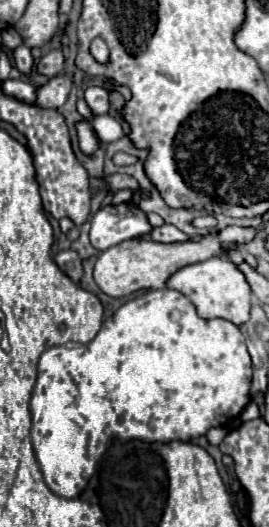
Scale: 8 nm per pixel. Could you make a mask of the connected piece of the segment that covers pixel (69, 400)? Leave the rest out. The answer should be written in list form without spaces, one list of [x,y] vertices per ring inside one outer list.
[[[160,288],[160,290],[152,290],[146,292],[134,300],[128,300],[126,304],[122,304],[108,320],[104,320],[100,332],[96,334],[96,338],[88,344],[80,344],[80,346],[52,346],[48,348],[42,356],[40,356],[40,364],[38,364],[38,380],[32,392],[32,400],[30,400],[30,412],[32,412],[32,446],[34,446],[34,456],[40,464],[40,472],[44,476],[46,486],[62,496],[62,498],[76,498],[88,484],[88,480],[92,478],[92,474],[96,472],[96,464],[98,460],[104,456],[104,452],[112,446],[112,436],[118,438],[120,442],[130,442],[130,440],[142,440],[142,442],[190,442],[192,438],[204,436],[210,428],[214,426],[222,426],[226,428],[234,418],[240,416],[240,412],[244,410],[244,406],[250,402],[250,384],[252,384],[252,362],[250,362],[250,354],[246,350],[246,342],[244,336],[240,332],[240,328],[228,320],[202,320],[196,314],[194,304],[184,298],[178,290],[170,290],[170,288]]]

